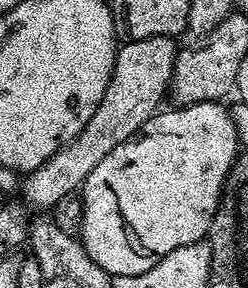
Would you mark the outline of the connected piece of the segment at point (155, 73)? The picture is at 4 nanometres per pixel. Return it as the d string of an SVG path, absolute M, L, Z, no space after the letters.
M149 37L135 41L127 40L125 43L119 44L118 53L114 56L112 75L108 79L108 87L104 91L104 99L100 99L100 107L96 107L96 111L92 111L92 119L88 119L88 123L84 123L80 135L76 135L74 141L68 142L64 148L56 151L56 155L52 155L52 159L48 159L40 167L36 167L32 172L25 174L23 181L26 182L23 185L21 182L20 193L22 189L23 199L32 208L50 209L57 201L64 200L69 193L77 194L81 190L82 184L88 179L88 175L92 175L93 169L111 151L116 151L116 147L120 147L120 143L138 136L139 131L144 127L144 123L148 123L148 119L159 112L161 105L158 104L161 103L162 97L164 101L167 96L170 80L174 78L174 61L178 58L178 51L179 46L173 37Z

